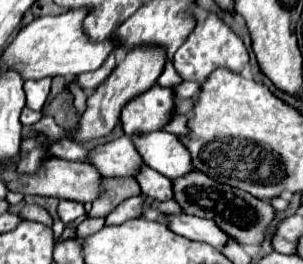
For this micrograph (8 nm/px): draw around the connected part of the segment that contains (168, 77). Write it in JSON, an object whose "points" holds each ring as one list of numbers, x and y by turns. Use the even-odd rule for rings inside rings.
{"points":[[168,59,168,61,166,61,166,67,164,67,164,71,162,71,162,75,158,77,158,83,160,83,162,87,174,87,174,85,178,85,180,81,182,81,180,75,174,71,172,61]]}

